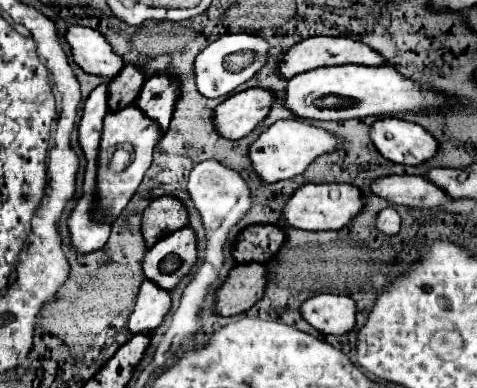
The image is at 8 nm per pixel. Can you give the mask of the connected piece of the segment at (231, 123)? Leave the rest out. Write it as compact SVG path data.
M256 87L230 95L214 109L214 129L226 139L242 139L264 121L272 103L272 93Z

